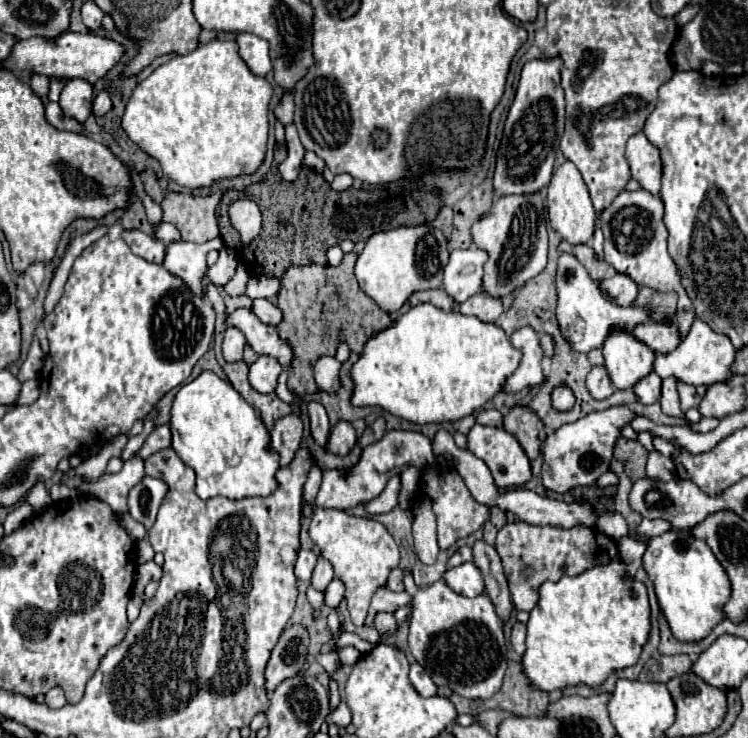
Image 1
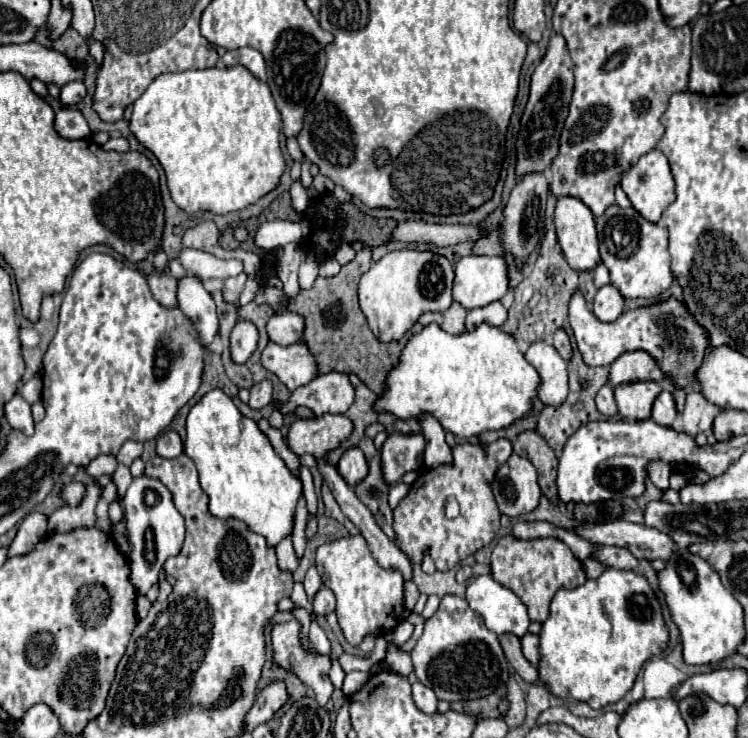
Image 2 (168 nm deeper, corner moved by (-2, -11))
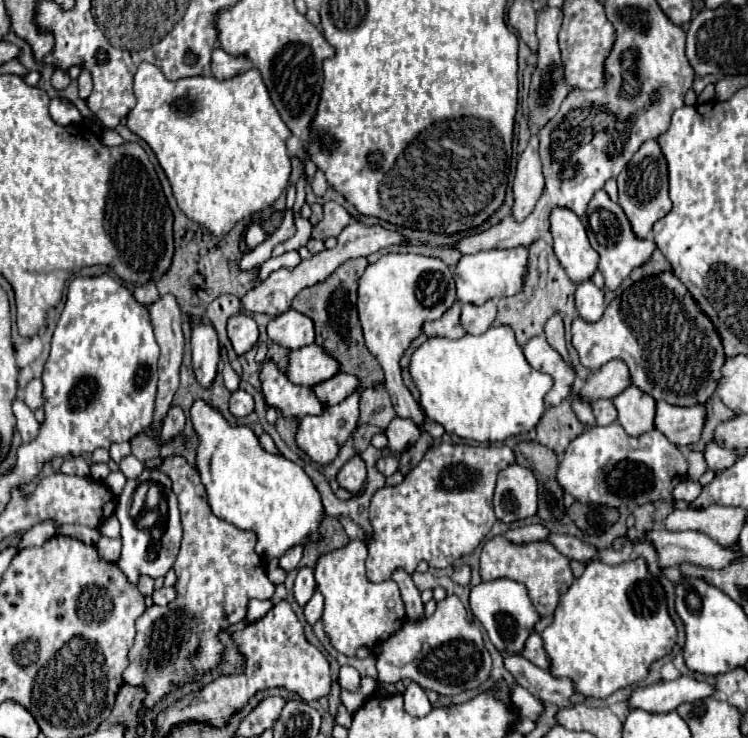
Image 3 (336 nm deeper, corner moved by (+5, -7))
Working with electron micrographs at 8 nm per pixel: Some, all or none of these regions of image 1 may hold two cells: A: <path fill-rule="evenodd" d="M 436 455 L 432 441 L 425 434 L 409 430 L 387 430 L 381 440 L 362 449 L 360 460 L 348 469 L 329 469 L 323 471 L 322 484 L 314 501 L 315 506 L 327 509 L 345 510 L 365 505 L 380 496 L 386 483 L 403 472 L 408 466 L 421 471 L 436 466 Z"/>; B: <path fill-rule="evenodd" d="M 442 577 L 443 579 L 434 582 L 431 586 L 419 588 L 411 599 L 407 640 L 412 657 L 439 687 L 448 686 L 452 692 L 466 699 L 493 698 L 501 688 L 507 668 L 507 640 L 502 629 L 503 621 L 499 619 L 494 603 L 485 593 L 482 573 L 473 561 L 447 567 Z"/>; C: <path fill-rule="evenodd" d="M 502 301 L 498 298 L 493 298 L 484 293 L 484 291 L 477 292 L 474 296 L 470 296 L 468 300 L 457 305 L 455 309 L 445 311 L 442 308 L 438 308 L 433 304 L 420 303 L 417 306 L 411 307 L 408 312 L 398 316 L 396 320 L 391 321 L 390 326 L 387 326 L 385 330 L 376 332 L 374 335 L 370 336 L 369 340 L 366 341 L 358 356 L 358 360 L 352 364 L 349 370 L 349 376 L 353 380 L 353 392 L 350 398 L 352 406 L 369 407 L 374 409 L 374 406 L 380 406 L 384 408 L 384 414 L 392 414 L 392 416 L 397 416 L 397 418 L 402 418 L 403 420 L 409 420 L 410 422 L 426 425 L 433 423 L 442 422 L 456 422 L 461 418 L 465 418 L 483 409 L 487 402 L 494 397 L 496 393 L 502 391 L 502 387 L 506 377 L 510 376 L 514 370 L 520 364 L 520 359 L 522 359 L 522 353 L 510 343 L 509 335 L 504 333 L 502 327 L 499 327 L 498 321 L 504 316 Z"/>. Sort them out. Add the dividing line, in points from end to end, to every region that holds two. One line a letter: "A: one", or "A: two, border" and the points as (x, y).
A: one
B: two, border (443, 579), (450, 588), (458, 593), (468, 596), (484, 593)
C: two, border (456, 307), (463, 314), (475, 315), (482, 321), (497, 323)

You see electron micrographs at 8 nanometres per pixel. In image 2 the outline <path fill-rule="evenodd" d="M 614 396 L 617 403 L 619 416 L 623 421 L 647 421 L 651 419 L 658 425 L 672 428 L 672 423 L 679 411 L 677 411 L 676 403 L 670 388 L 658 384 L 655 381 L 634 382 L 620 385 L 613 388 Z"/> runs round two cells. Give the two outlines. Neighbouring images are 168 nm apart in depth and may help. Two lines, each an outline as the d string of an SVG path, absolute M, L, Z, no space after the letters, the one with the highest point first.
M655 381L634 382L613 388L618 415L623 421L639 422L651 419L654 401L664 389L664 385Z
M670 388L660 392L652 406L651 421L664 427L672 428L674 419L680 413L677 411L676 403Z

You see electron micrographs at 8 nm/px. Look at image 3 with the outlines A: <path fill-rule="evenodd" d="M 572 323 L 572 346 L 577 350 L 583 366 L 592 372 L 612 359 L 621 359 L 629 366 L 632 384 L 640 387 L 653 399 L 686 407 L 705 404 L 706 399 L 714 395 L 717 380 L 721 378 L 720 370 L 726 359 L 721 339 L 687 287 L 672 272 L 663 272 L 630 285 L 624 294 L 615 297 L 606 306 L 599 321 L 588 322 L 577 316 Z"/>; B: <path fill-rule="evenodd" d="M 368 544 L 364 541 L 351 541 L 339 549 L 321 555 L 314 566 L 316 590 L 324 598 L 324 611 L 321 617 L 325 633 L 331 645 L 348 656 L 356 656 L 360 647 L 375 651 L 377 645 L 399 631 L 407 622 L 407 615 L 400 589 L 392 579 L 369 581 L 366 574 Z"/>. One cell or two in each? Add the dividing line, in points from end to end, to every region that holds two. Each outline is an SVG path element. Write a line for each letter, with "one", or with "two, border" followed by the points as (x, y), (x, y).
A: one
B: one

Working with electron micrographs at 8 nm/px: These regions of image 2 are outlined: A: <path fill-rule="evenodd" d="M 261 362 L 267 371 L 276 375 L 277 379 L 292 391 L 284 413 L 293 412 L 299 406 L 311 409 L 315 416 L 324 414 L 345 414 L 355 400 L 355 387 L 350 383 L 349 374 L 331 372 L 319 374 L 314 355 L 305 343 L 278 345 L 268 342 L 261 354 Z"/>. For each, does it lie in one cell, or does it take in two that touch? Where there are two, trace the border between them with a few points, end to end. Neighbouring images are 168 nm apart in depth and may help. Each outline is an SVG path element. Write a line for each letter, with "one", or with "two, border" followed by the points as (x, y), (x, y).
A: two, border (319, 374), (306, 384), (298, 386), (292, 391)

